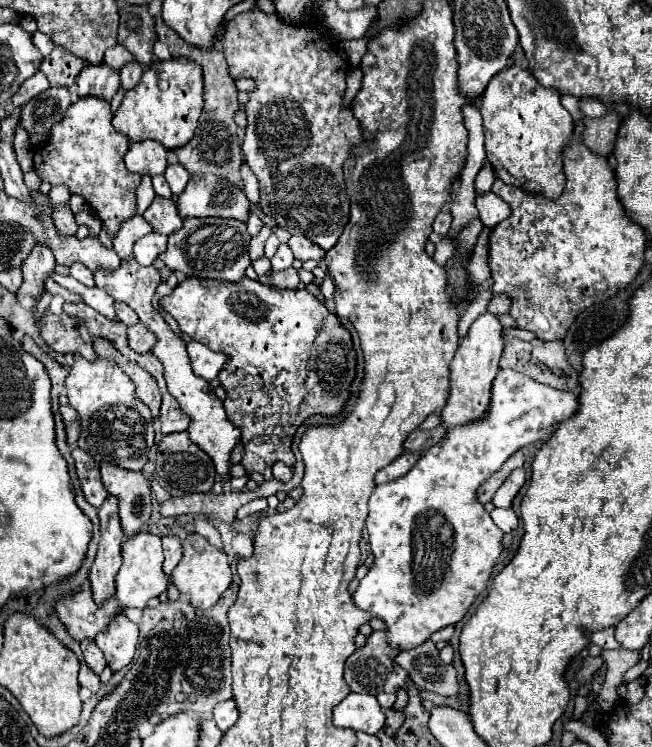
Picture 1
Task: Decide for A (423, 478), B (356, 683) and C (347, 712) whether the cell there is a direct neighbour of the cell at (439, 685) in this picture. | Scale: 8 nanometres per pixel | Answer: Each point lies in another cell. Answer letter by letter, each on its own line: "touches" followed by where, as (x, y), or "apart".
A: touches (415, 646)
B: touches (400, 665)
C: apart

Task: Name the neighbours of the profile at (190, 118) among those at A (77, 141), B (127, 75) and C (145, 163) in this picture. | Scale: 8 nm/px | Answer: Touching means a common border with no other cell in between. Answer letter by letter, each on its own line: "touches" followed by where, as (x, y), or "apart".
A: touches (119, 131)
B: touches (137, 82)
C: touches (152, 140)

